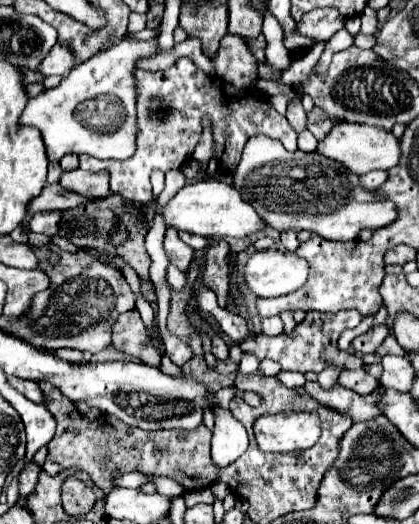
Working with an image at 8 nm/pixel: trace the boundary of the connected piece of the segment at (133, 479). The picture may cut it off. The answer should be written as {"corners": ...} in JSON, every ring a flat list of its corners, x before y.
{"corners":[[130,472,121,474,115,478,115,484,119,484,119,487,135,488,139,489,142,485,148,483,149,478,139,472]]}

